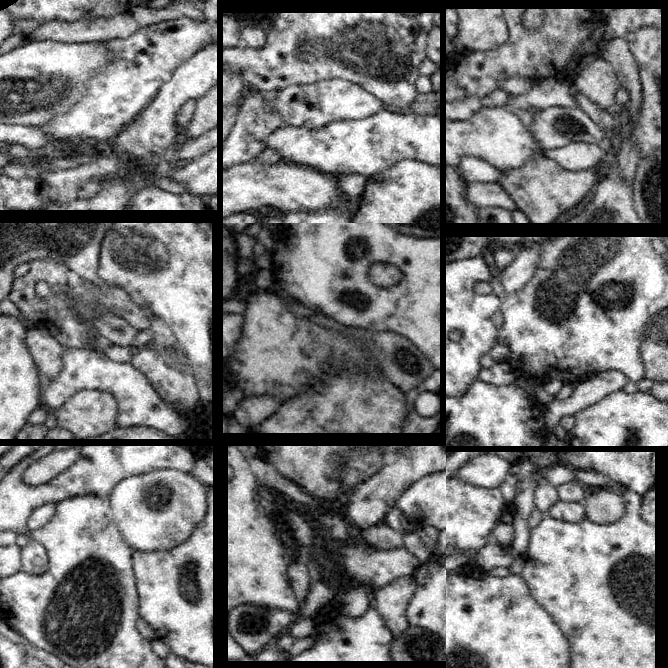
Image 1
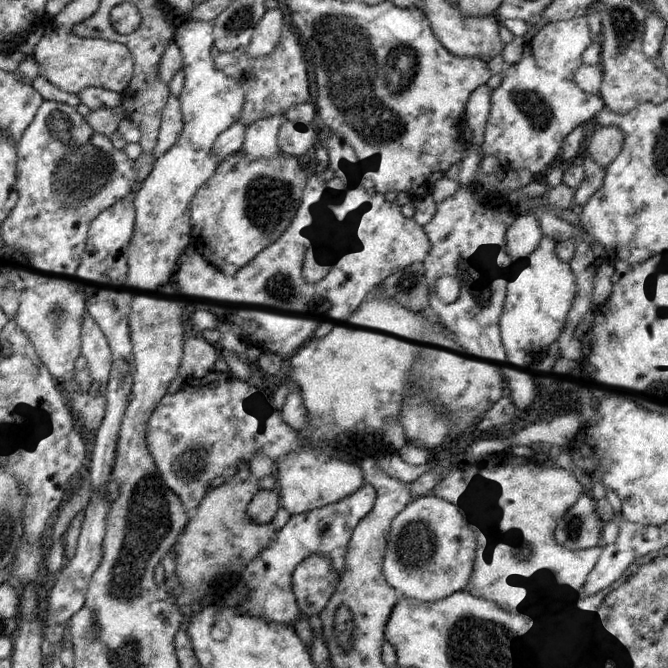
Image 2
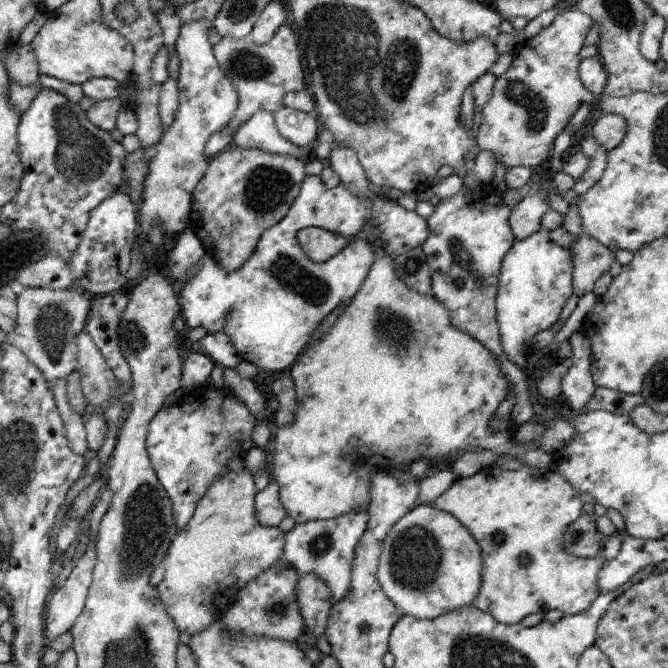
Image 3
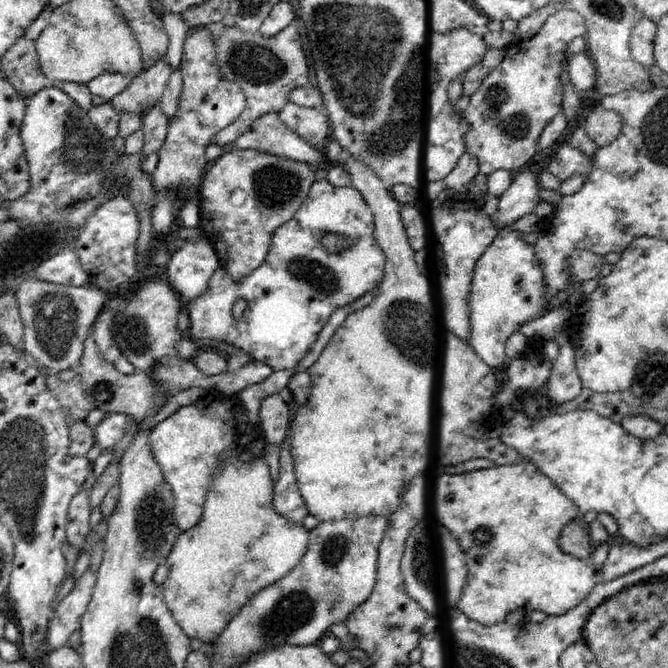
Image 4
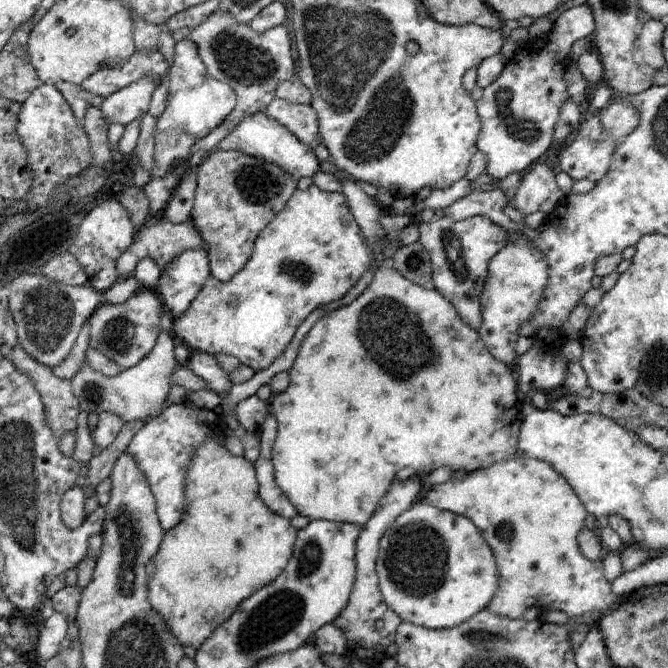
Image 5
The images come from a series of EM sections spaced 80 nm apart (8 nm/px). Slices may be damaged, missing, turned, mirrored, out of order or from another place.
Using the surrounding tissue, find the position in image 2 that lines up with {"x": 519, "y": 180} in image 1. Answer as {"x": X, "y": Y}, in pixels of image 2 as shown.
{"x": 265, "y": 99}

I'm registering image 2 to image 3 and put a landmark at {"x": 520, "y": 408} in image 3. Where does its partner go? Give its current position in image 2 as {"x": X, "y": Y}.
{"x": 523, "y": 396}

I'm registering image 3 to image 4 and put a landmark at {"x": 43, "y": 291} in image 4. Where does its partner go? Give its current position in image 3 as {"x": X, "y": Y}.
{"x": 38, "y": 291}

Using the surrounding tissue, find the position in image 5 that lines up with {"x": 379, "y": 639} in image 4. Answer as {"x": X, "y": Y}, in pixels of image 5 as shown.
{"x": 358, "y": 640}

